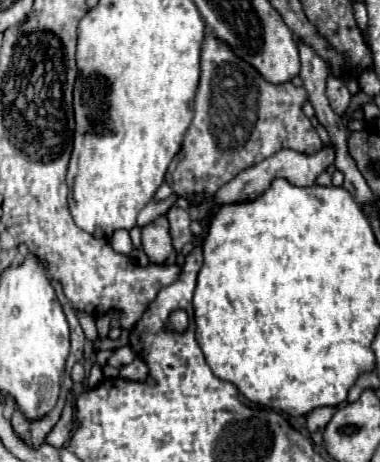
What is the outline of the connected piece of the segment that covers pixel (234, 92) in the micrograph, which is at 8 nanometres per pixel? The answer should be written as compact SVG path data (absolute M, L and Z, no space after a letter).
M207 29L201 51L201 81L193 105L195 117L165 177L171 189L189 199L191 205L201 205L235 175L281 149L313 155L323 147L317 131L311 131L311 121L301 111L307 91L293 83L273 85L265 81L249 63L239 61L223 41L209 37L209 33Z

